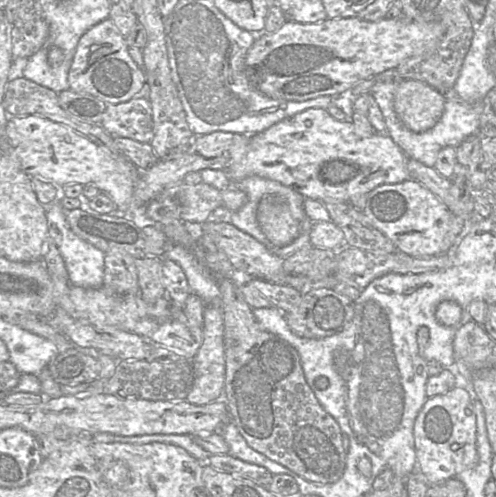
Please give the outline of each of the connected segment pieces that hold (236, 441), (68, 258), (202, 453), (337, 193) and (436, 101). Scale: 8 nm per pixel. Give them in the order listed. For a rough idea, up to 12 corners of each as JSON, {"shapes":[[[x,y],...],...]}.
{"shapes":[[[236,425],[217,430],[229,455],[267,469],[271,474],[300,475],[253,450]],[[46,206],[72,286],[101,288],[105,253],[78,237],[66,211]],[[108,433],[90,435],[102,443],[172,444],[186,450],[199,462],[209,455],[188,435],[152,434],[118,436]],[[308,108],[232,148],[255,175],[305,199],[363,211],[409,179],[385,132]],[[396,82],[394,110],[413,132],[441,118],[446,93]]]}

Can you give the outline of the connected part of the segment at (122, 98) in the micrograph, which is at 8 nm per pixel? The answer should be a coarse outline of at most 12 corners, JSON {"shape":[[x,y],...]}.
{"shape":[[108,18],[79,39],[69,89],[107,104],[146,91]]}

